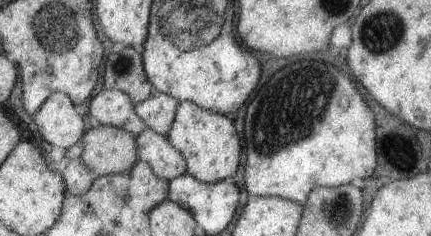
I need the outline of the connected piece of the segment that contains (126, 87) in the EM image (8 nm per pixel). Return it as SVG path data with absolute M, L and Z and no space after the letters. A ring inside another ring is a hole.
M131 47L107 55L103 81L103 87L122 91L133 104L146 100L154 92L143 71L142 55Z

